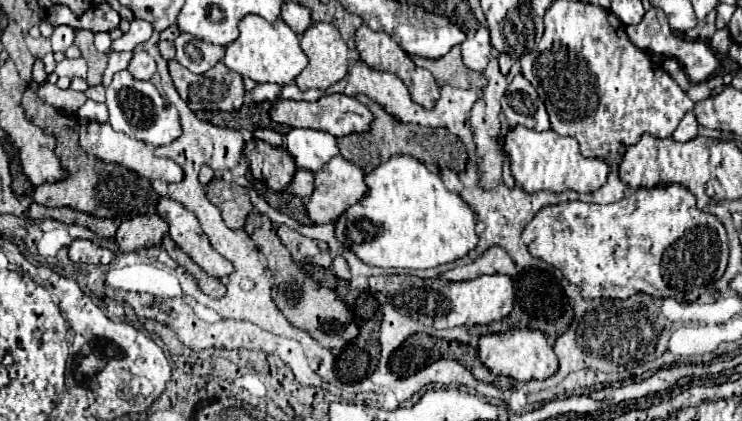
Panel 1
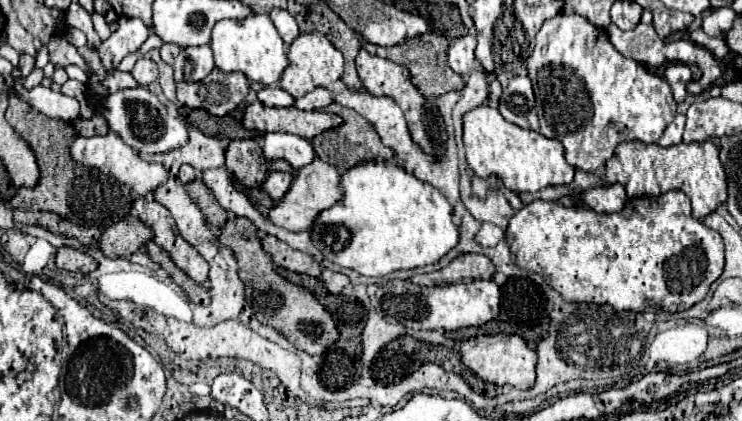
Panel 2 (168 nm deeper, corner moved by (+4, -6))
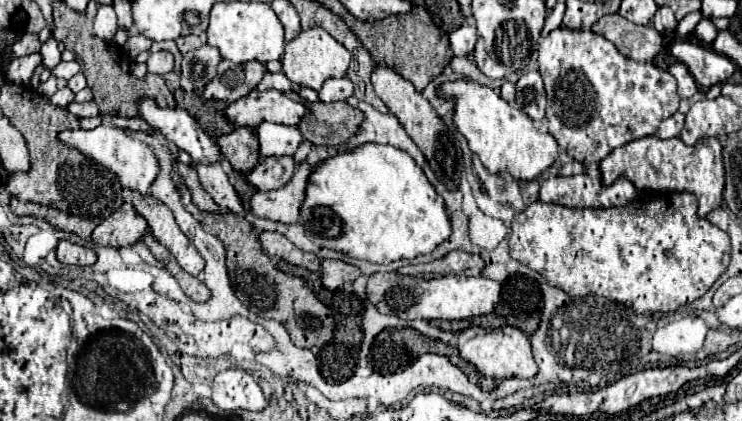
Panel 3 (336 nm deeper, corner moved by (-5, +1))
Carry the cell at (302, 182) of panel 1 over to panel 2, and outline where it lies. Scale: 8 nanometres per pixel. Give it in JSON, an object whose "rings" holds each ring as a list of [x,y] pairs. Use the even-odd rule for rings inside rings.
{"rings":[[[270,170],[268,176],[266,176],[266,180],[262,182],[262,188],[268,192],[268,196],[272,200],[280,200],[288,192],[290,184],[292,184],[292,174]]]}

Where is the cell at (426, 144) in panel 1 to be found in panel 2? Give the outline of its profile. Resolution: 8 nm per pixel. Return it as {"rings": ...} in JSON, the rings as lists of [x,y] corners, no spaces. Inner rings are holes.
{"rings":[[[336,102],[330,104],[328,108],[330,108],[328,112],[342,116],[344,122],[338,128],[332,128],[332,130],[326,130],[326,132],[318,134],[316,140],[310,140],[314,152],[316,152],[316,156],[320,160],[326,160],[326,162],[330,162],[334,166],[342,166],[342,172],[344,172],[344,170],[348,170],[348,168],[352,168],[352,166],[356,166],[360,162],[372,162],[376,156],[380,156],[384,160],[392,160],[394,158],[394,152],[380,142],[378,134],[374,132],[374,128],[370,126],[368,120],[364,120],[360,114],[356,114],[350,108],[338,106]]]}

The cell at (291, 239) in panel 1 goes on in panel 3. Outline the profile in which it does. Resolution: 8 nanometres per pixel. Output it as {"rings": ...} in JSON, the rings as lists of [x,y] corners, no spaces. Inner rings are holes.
{"rings":[[[265,231],[259,235],[261,239],[261,247],[263,251],[269,255],[269,257],[281,257],[285,259],[287,263],[293,263],[293,265],[299,265],[299,267],[305,267],[309,271],[319,271],[321,269],[321,261],[315,253],[305,253],[301,251],[299,247],[295,247],[287,237],[283,237],[281,233],[271,233],[271,231]]]}

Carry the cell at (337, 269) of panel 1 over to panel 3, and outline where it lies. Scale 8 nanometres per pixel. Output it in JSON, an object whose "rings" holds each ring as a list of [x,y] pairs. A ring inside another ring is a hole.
{"rings":[[[325,259],[321,263],[321,279],[327,289],[339,289],[345,283],[353,283],[359,277],[359,269],[355,265],[335,261],[335,259]]]}

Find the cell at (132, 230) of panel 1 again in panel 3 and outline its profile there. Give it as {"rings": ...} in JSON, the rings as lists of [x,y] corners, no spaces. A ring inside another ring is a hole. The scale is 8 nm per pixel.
{"rings":[[[123,203],[121,209],[97,225],[91,239],[95,245],[119,249],[137,243],[147,233],[147,229],[147,221],[135,211],[135,207],[131,203]]]}

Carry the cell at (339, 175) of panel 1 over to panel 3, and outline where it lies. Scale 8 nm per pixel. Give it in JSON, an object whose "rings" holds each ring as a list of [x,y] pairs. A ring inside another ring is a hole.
{"rings":[[[303,161],[295,167],[291,181],[275,191],[257,191],[251,199],[251,213],[263,219],[297,223],[301,219],[301,205],[305,201],[305,191],[315,165]]]}

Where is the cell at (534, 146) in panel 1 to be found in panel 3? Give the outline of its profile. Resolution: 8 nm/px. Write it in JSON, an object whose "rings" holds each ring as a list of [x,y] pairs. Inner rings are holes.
{"rings":[[[473,81],[443,83],[441,95],[455,99],[455,125],[469,141],[469,149],[479,155],[483,167],[489,173],[509,171],[515,181],[533,181],[543,171],[553,167],[559,159],[557,139],[541,131],[529,117],[517,107],[503,101],[493,89]]]}

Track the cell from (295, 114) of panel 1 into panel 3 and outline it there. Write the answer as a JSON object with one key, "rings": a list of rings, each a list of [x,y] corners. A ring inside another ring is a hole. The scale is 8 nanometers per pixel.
{"rings":[[[253,89],[247,97],[229,103],[225,115],[239,127],[259,127],[263,121],[281,125],[299,125],[309,113],[307,105],[289,99],[281,91],[257,91]]]}

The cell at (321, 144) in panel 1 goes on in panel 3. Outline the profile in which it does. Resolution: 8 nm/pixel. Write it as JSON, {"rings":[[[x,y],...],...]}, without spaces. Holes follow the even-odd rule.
{"rings":[[[263,123],[257,127],[257,137],[261,145],[263,157],[283,157],[293,155],[297,147],[305,141],[297,127],[277,125],[277,123]]]}

